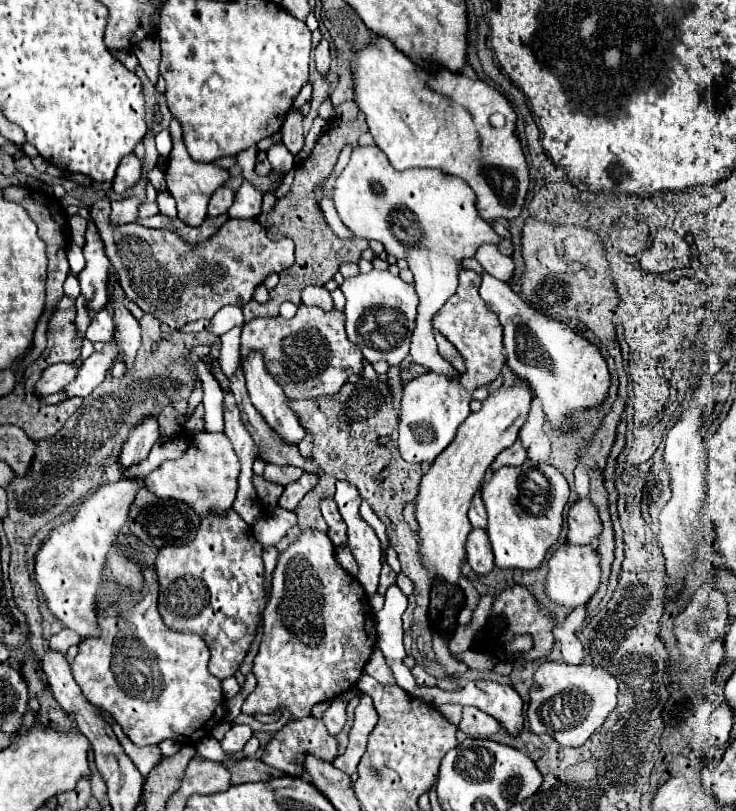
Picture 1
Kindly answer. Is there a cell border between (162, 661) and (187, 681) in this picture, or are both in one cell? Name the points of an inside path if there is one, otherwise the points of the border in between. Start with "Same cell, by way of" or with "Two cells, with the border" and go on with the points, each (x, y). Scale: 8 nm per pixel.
Same cell, by way of (176, 669)

